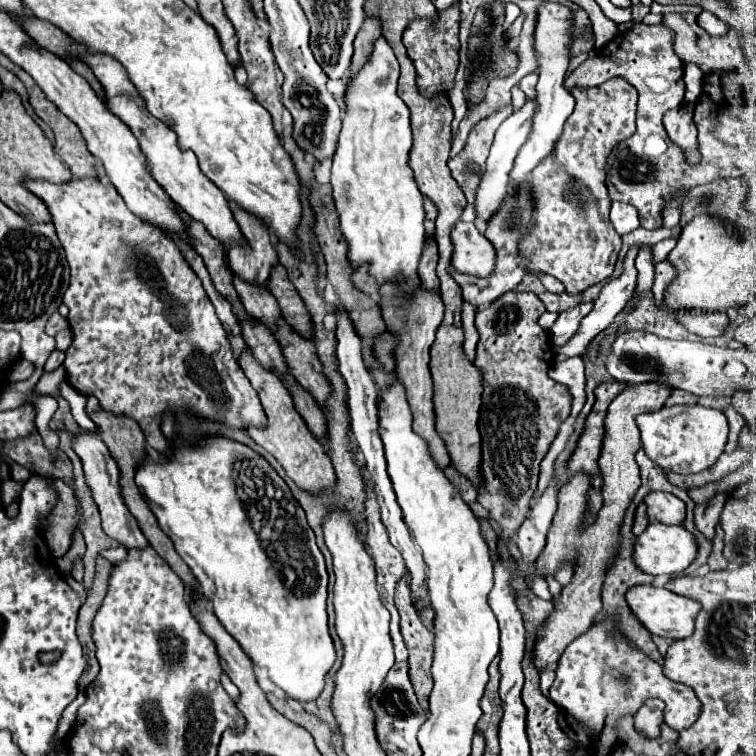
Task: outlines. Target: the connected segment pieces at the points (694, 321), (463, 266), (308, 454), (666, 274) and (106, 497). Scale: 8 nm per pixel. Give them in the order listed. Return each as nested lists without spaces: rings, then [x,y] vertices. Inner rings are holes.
[[[683,312],[683,316],[679,316],[679,322],[689,332],[703,336],[703,338],[723,336],[729,326],[727,314],[717,314],[717,312],[713,312],[711,316],[707,316],[705,312]]]
[[[459,222],[451,228],[451,264],[471,276],[489,276],[495,268],[495,250],[473,222]]]
[[[251,350],[243,352],[237,362],[239,362],[241,370],[245,372],[245,376],[249,378],[251,386],[255,388],[255,392],[259,394],[259,400],[261,400],[263,410],[267,414],[267,422],[263,426],[249,426],[247,428],[249,436],[259,446],[263,446],[265,450],[269,450],[277,458],[277,462],[285,468],[287,476],[293,478],[293,482],[299,488],[317,492],[321,488],[335,486],[335,472],[331,468],[331,460],[327,460],[327,454],[325,454],[323,444],[315,440],[315,436],[309,432],[305,420],[297,414],[295,404],[293,404],[293,398],[291,398],[289,390],[283,386],[283,382],[275,374],[271,374],[269,370],[265,370],[255,360],[255,356],[251,354]]]
[[[667,260],[659,262],[655,266],[655,280],[653,280],[653,302],[659,304],[659,300],[663,298],[663,288],[667,288],[667,284],[675,278],[675,268],[671,268],[671,264]]]
[[[83,430],[83,432],[79,432],[79,436],[73,436],[71,448],[75,450],[75,454],[83,462],[83,472],[85,472],[85,478],[87,478],[87,486],[91,488],[91,496],[93,496],[97,508],[99,508],[101,524],[103,524],[105,534],[115,538],[125,548],[145,548],[147,538],[143,536],[143,532],[139,532],[139,524],[127,512],[127,506],[123,504],[123,498],[119,498],[119,470],[117,470],[117,464],[111,460],[111,454],[107,452],[107,446],[99,438],[99,434]]]

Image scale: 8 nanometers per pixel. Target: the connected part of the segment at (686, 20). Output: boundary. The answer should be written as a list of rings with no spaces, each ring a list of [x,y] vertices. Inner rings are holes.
[[[667,14],[665,22],[667,28],[675,32],[675,54],[685,62],[697,64],[703,74],[723,70],[723,68],[737,68],[743,64],[743,48],[739,44],[739,34],[737,32],[727,32],[725,36],[709,36],[699,24],[695,14]]]

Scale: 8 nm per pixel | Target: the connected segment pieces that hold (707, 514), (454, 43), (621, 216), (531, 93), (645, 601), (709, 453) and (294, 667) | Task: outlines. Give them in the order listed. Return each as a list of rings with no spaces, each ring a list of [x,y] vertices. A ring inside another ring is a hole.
[[[717,494],[711,504],[703,504],[703,508],[695,508],[695,528],[709,540],[713,540],[715,536],[715,526],[719,522],[719,514],[723,510],[727,496],[725,494]]]
[[[459,2],[437,14],[437,20],[411,20],[403,32],[403,44],[409,58],[417,70],[417,90],[425,98],[437,98],[449,94],[453,88],[453,78],[459,68],[459,22],[461,8]]]
[[[613,202],[613,206],[611,206],[611,222],[613,222],[615,230],[623,236],[623,234],[639,228],[639,212],[631,204]]]
[[[533,72],[533,74],[527,74],[527,76],[519,82],[519,88],[525,92],[527,100],[533,100],[533,98],[535,98],[535,80],[537,80],[537,76],[535,76],[535,72]]]
[[[641,584],[641,586],[633,586],[625,592],[629,610],[635,612],[637,620],[655,636],[669,636],[673,640],[685,638],[687,634],[691,634],[693,626],[695,626],[695,614],[699,612],[699,604],[695,604],[695,600],[687,600],[685,596],[673,594],[667,588],[657,588],[653,584]]]
[[[671,406],[659,412],[639,414],[641,440],[647,456],[663,470],[693,474],[711,468],[727,444],[727,418],[723,412],[703,406]]]
[[[203,436],[197,444],[175,446],[173,456],[165,462],[151,458],[139,462],[135,482],[159,526],[191,568],[201,592],[211,600],[213,612],[225,630],[257,666],[269,672],[269,678],[289,698],[315,700],[325,686],[325,674],[335,662],[325,612],[327,570],[305,512],[285,480],[249,446],[225,436]]]

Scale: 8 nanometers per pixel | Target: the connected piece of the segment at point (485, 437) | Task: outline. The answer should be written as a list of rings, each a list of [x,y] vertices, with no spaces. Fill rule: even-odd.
[[[507,292],[507,296],[501,296],[499,300],[495,300],[495,304],[491,304],[491,306],[487,306],[485,310],[481,310],[481,312],[475,314],[475,326],[477,326],[477,330],[479,330],[479,342],[477,342],[477,354],[475,354],[473,364],[481,370],[483,388],[485,388],[483,394],[481,394],[481,412],[479,412],[479,414],[481,414],[481,416],[479,416],[479,432],[481,432],[481,476],[483,476],[483,486],[477,490],[477,492],[479,492],[479,494],[477,494],[477,500],[489,510],[491,518],[497,520],[497,522],[501,524],[501,528],[503,528],[503,534],[501,534],[501,552],[499,552],[499,554],[501,554],[501,560],[503,560],[509,568],[515,568],[515,566],[513,566],[513,562],[511,562],[511,554],[507,552],[507,546],[505,546],[503,538],[513,538],[513,536],[517,534],[517,528],[523,524],[525,516],[529,514],[529,510],[531,510],[531,498],[533,498],[533,492],[535,492],[535,488],[537,488],[539,464],[541,464],[543,456],[547,454],[549,444],[551,444],[553,438],[557,436],[561,422],[571,414],[571,396],[569,396],[567,388],[561,386],[561,384],[557,384],[557,382],[553,382],[553,380],[547,376],[547,370],[549,370],[551,364],[553,364],[553,354],[551,354],[553,346],[551,346],[551,340],[549,340],[549,332],[545,332],[545,330],[537,324],[537,318],[539,318],[543,312],[545,312],[545,308],[543,308],[541,300],[537,300],[535,294],[531,294],[531,292]]]

